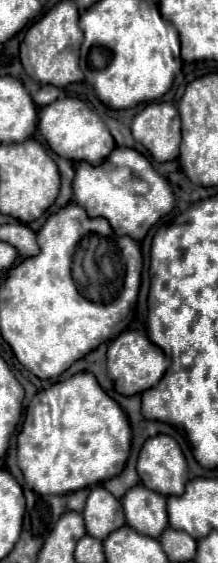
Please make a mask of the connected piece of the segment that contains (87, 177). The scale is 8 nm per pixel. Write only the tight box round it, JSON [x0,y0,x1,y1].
[73,147,175,241]

